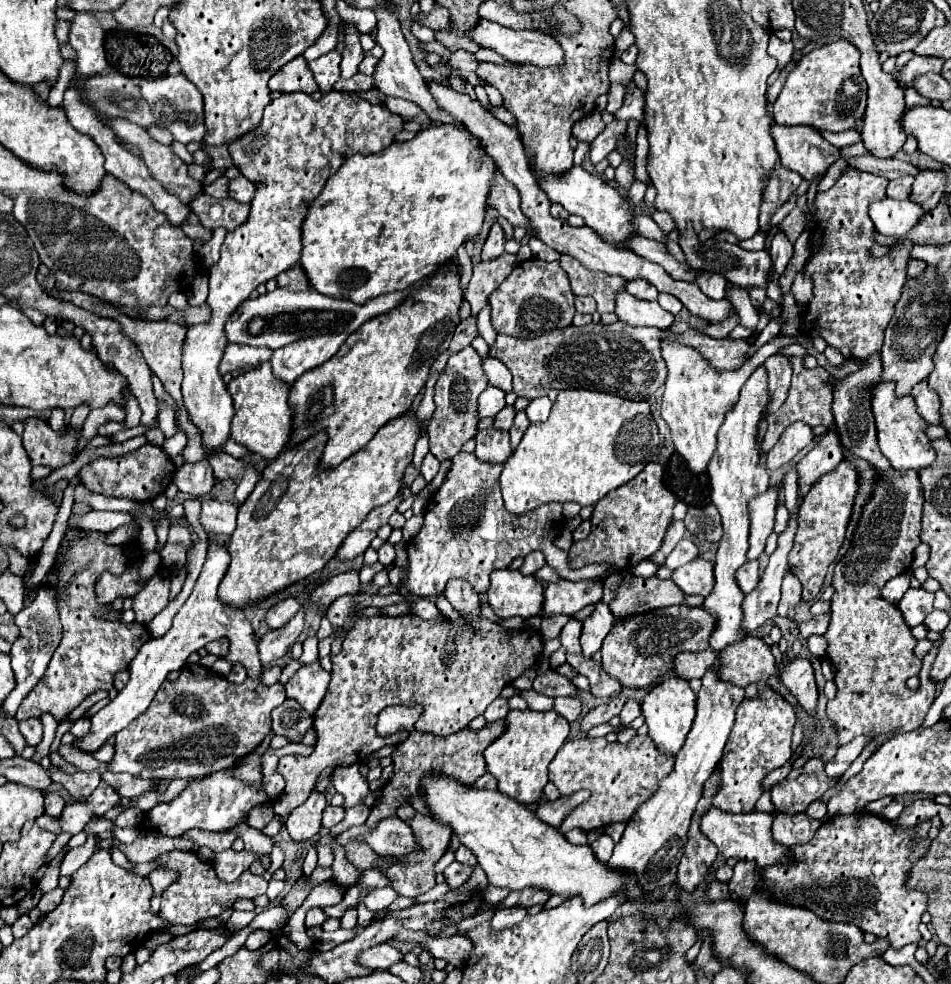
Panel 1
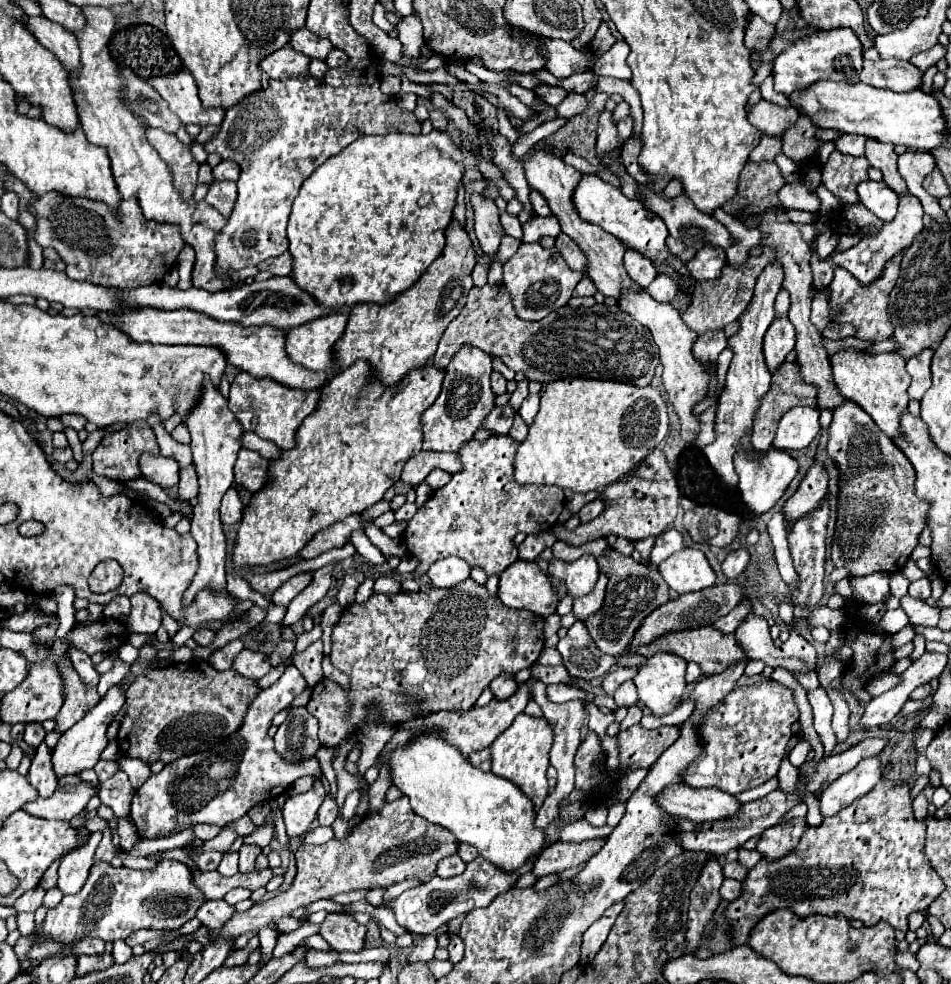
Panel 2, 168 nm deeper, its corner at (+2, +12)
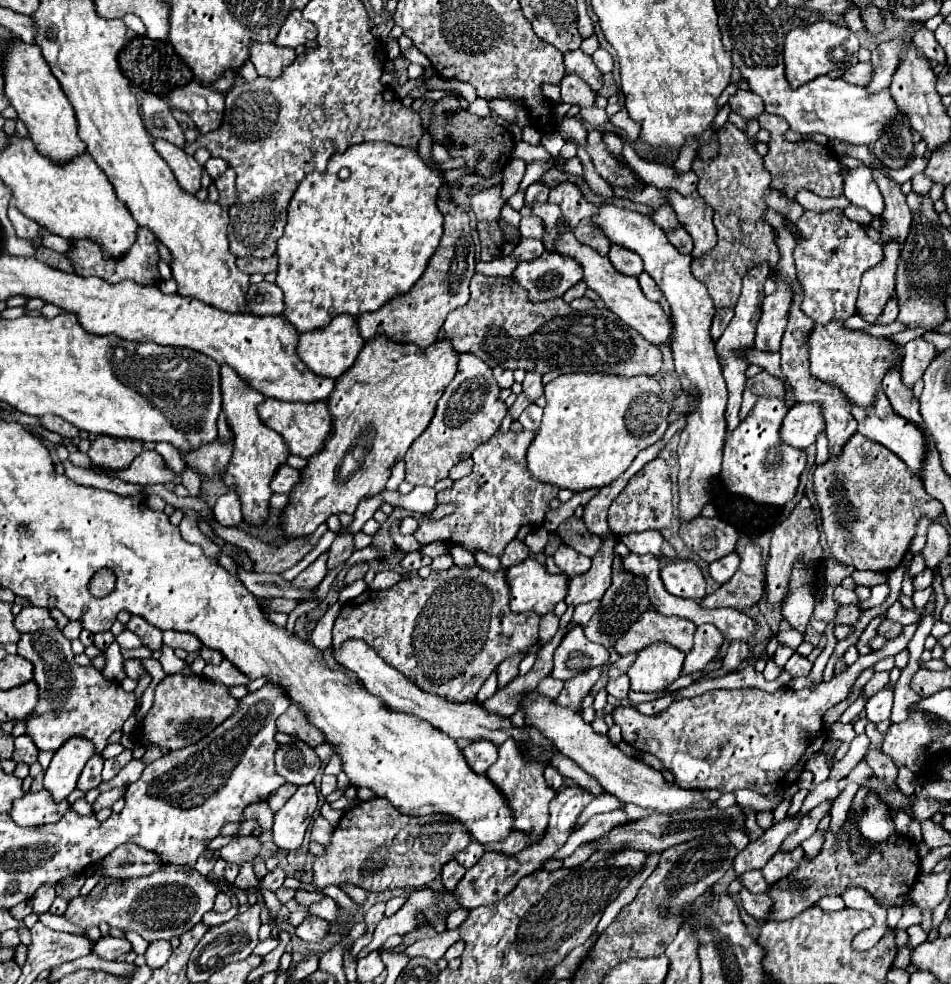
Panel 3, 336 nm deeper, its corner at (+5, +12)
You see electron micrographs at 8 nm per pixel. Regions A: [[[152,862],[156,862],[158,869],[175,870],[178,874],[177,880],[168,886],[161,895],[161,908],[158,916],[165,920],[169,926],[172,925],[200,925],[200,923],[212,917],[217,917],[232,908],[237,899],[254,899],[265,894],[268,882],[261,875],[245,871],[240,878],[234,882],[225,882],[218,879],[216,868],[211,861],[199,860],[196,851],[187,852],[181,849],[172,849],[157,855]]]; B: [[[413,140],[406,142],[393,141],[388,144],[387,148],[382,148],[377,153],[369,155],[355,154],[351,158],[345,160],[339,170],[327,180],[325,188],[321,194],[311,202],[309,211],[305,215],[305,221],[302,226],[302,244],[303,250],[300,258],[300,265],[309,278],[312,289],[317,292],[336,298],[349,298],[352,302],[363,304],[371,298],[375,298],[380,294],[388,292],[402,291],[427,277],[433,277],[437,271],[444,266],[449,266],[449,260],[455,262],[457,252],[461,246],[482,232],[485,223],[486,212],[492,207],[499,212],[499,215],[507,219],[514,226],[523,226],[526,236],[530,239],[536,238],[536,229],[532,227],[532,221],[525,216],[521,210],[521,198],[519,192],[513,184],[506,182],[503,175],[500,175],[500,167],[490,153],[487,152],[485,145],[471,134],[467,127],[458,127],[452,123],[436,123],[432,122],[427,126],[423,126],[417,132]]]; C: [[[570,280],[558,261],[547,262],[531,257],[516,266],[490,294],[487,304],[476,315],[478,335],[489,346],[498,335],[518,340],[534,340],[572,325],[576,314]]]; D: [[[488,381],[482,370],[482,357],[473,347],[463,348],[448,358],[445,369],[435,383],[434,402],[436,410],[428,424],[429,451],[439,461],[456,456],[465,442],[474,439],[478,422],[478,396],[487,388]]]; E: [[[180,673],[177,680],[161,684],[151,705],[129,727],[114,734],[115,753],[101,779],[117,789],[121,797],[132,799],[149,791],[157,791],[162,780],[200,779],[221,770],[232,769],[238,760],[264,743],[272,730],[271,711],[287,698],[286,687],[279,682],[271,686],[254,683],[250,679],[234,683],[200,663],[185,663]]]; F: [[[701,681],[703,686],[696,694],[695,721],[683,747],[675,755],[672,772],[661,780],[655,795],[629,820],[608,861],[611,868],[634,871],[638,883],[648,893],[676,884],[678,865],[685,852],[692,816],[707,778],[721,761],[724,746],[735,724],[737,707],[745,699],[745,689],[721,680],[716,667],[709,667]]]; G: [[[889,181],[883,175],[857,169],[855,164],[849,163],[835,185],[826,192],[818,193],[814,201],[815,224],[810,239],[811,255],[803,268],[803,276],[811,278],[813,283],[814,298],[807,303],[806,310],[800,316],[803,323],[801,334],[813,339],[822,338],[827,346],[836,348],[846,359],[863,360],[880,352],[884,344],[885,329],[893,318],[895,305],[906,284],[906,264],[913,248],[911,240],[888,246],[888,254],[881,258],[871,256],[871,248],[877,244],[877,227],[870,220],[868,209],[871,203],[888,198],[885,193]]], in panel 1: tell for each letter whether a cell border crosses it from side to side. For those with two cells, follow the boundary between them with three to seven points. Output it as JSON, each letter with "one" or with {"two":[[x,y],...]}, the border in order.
{"A":"one","B":{"two":[[498,173],[491,184],[491,191],[488,195],[487,203],[490,206]]},"C":{"two":[[488,303],[490,323],[497,335]]},"D":"one","E":{"two":[[108,768],[110,771],[126,772],[139,778],[159,778],[161,780]]},"F":"one","G":"one"}

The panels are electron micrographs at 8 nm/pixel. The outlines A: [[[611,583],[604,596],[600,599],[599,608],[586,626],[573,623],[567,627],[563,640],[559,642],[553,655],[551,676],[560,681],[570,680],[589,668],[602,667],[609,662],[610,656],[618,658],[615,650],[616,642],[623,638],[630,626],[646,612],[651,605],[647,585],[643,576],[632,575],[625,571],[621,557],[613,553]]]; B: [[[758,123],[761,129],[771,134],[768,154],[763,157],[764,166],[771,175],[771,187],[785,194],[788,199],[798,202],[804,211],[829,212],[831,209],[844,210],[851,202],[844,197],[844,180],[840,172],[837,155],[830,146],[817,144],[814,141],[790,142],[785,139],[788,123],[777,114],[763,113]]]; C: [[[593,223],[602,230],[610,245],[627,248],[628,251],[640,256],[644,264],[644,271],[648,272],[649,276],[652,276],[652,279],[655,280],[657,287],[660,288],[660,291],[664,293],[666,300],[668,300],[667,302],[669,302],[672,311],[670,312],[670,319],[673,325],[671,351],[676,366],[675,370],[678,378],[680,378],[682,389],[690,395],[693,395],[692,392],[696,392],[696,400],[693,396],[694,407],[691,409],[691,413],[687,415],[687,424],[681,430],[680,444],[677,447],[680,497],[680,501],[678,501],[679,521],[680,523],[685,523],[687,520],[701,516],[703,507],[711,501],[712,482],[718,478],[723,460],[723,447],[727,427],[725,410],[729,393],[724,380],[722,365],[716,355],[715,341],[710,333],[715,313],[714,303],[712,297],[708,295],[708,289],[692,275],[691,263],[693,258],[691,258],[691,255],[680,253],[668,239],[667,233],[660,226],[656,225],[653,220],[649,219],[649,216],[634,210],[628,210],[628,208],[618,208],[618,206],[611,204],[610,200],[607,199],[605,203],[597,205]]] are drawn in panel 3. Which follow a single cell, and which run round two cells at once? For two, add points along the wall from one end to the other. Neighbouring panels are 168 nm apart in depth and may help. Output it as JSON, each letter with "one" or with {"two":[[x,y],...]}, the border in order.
{"A":{"two":[[583,627],[583,633],[592,641],[605,647],[610,655]]},"B":{"two":[[843,195],[821,196],[811,190],[802,188],[793,198]]},"C":"one"}

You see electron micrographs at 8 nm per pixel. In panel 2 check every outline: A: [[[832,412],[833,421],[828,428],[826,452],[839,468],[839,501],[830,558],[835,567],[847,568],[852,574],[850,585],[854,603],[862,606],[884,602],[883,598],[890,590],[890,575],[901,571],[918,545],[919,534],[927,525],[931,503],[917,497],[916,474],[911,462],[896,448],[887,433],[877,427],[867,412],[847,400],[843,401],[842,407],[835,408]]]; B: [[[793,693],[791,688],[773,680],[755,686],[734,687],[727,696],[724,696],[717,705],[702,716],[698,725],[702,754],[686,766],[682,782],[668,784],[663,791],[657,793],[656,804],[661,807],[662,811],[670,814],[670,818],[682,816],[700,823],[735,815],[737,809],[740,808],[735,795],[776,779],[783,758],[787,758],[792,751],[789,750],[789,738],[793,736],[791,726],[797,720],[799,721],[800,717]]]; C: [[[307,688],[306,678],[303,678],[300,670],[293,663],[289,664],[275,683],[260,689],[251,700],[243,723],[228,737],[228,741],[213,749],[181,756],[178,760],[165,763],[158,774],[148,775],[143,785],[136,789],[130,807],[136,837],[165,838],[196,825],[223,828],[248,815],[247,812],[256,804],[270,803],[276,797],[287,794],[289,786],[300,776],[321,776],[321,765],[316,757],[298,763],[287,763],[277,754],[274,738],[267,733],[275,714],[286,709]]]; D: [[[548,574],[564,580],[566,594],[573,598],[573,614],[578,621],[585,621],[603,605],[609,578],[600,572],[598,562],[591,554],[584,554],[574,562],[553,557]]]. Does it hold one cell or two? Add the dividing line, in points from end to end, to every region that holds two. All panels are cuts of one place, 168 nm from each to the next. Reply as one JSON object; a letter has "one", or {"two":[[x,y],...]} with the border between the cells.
{"A":{"two":[[890,574],[885,571],[875,571],[852,577]]},"B":{"two":[[682,782],[692,787],[718,787],[734,796]]},"C":"one","D":{"two":[[600,572],[594,582],[594,586],[589,591],[573,598]]}}

